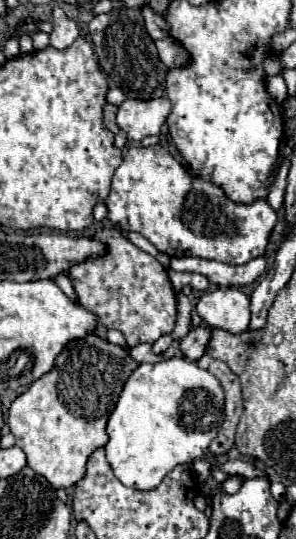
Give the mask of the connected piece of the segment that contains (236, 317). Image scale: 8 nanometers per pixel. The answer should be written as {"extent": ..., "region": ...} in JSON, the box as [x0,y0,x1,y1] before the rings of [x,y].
{"extent":[196,287,250,333],"region":[[[240,287],[206,291],[200,297],[196,311],[210,327],[226,329],[230,333],[242,333],[250,325],[250,297]]]}

